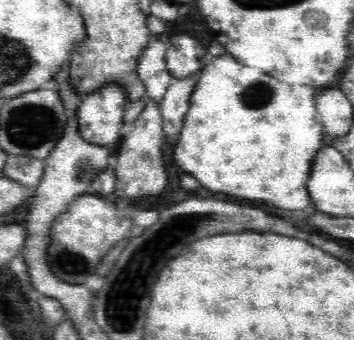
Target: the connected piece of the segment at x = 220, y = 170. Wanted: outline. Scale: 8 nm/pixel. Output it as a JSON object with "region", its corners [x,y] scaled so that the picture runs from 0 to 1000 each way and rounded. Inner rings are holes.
{"region":[[[647,156],[605,168],[596,188],[576,194],[551,253],[500,406],[500,482],[607,565],[743,588],[799,618],[856,618],[879,606],[862,541],[884,465],[921,418],[887,300],[904,259],[797,244],[777,226],[749,224],[737,203],[681,185]]]}

